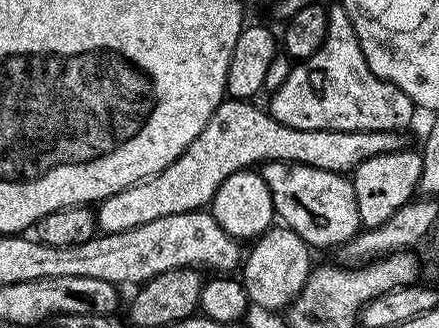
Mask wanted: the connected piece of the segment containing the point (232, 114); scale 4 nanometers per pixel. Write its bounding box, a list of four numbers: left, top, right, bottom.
[98,98,408,234]

